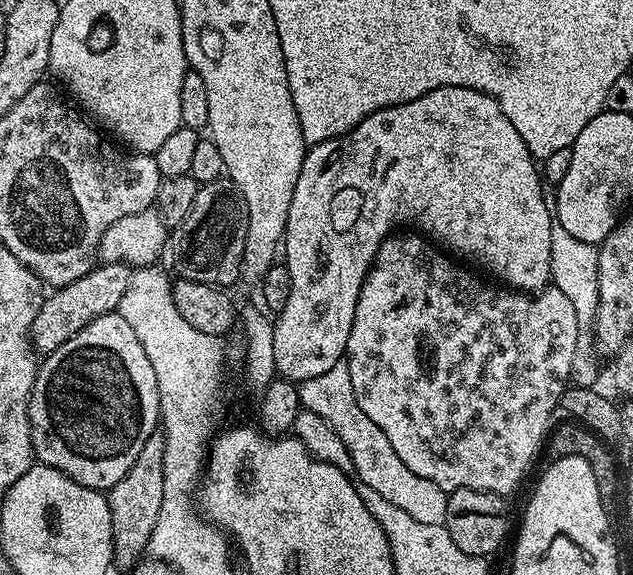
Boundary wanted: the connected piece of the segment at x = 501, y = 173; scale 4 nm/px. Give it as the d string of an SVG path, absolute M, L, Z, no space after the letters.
M443 86L442 88L434 88L426 91L422 96L418 96L409 102L403 102L397 106L388 106L385 110L374 112L370 116L363 118L357 126L346 133L341 134L338 138L328 138L324 142L317 142L307 147L304 159L302 160L302 172L298 176L298 184L294 184L294 196L290 200L290 212L286 220L286 228L284 229L284 240L282 243L282 254L286 259L286 265L290 276L292 277L292 287L290 288L290 300L286 300L286 308L282 308L274 318L272 331L274 332L274 364L276 365L276 373L279 377L288 379L289 382L302 383L310 380L310 376L322 376L322 372L334 368L334 364L338 364L346 354L348 349L348 341L350 340L350 328L354 324L354 308L358 308L358 292L362 292L362 284L364 277L368 275L372 268L372 261L376 259L378 248L384 243L385 238L389 237L397 229L399 222L416 222L420 221L418 227L421 235L427 236L433 243L439 244L445 251L451 252L457 259L463 260L465 263L471 264L473 267L481 266L485 270L485 275L493 274L493 279L499 280L505 287L521 292L539 292L549 285L552 273L550 272L550 232L554 225L554 214L550 209L550 202L544 199L545 183L542 181L541 171L538 169L537 159L533 158L532 153L528 150L528 145L522 140L522 136L518 136L518 128L514 128L514 124L510 124L510 120L506 116L506 112L502 112L502 108L488 94L483 94L480 90L475 90L469 86Z

